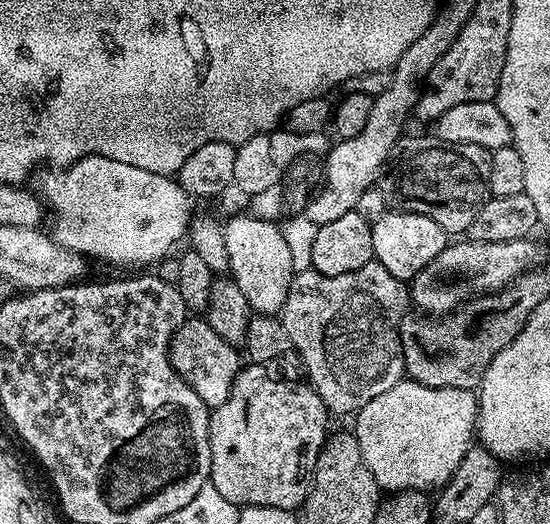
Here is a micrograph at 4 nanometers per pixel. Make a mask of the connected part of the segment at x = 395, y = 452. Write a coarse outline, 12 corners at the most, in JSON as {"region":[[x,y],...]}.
{"region":[[401,379],[355,414],[381,490],[436,491],[478,429],[471,389]]}

